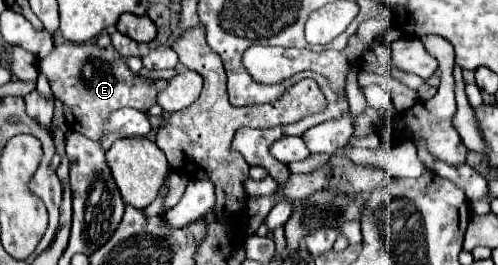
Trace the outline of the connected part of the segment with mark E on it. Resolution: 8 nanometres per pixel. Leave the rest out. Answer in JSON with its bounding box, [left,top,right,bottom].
[38,42,166,140]

